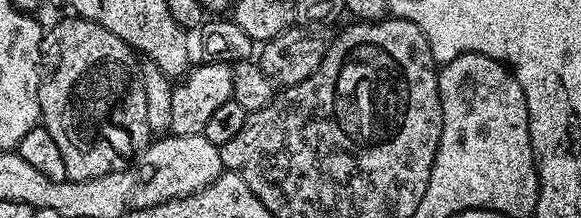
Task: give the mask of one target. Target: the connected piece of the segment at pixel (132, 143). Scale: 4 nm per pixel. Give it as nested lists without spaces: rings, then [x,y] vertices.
[[[80,16],[68,17],[53,30],[53,38],[61,55],[57,58],[53,75],[50,78],[48,75],[41,84],[40,121],[45,130],[51,132],[55,144],[59,144],[63,164],[67,164],[67,179],[98,178],[125,169],[149,145],[151,131],[147,125],[147,96],[137,62],[138,55],[133,47],[97,22]]]

